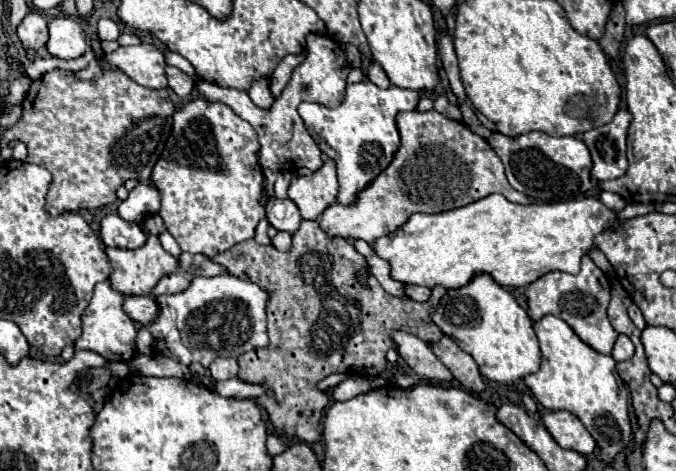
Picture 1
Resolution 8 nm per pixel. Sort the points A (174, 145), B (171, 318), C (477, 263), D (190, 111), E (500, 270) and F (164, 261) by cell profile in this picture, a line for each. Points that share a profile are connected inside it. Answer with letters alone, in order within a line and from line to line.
A D
B
C E
F

